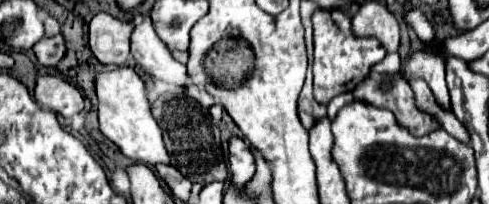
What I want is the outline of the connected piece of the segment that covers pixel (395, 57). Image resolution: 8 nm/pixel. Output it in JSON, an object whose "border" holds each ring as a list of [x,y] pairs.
{"border":[[[389,53],[385,59],[381,59],[377,65],[373,65],[371,71],[377,71],[377,73],[397,73],[399,69],[401,69],[399,53]]]}

